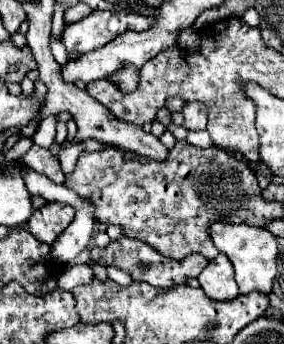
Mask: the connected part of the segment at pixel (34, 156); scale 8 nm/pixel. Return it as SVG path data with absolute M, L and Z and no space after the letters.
M32 146L22 158L20 162L28 168L36 168L36 172L52 178L52 182L56 184L62 184L64 182L64 174L60 170L60 164L58 164L58 158L50 154L48 148L40 148L40 146Z

